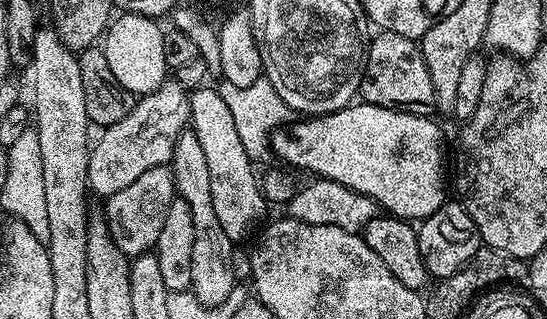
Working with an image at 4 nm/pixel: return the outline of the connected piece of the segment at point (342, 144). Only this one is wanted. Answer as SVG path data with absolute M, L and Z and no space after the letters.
M357 100L343 109L336 110L330 114L309 116L304 120L293 120L286 125L278 127L272 135L271 150L274 155L277 153L286 162L282 162L286 167L294 168L293 166L298 166L301 170L310 170L310 175L319 178L330 178L347 188L351 188L355 192L359 192L363 196L372 198L386 215L406 220L424 220L433 215L447 200L447 194L445 194L445 134L432 122L433 120L432 117L424 114L412 114L411 112L403 112L402 110L379 108L370 102Z

